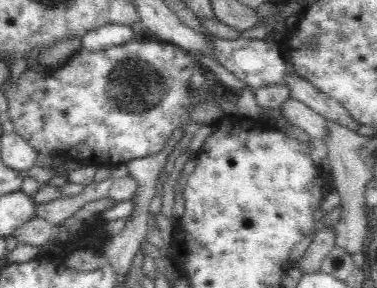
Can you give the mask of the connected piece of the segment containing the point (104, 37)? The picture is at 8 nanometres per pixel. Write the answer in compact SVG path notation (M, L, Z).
M106 23L81 36L81 49L98 51L106 47L128 43L134 37L130 25Z

